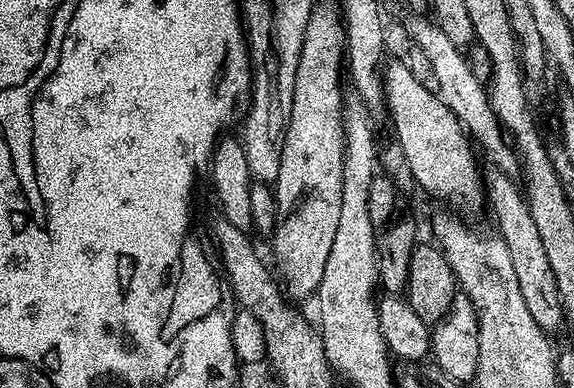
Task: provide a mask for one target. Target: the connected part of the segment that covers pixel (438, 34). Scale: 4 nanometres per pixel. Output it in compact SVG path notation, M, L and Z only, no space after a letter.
M413 17L409 23L409 35L413 43L425 54L427 62L433 66L435 90L441 100L453 110L455 117L461 122L472 138L489 154L494 168L504 175L513 177L518 174L519 160L517 152L500 120L497 119L495 109L489 104L489 93L482 76L470 65L466 52L457 47L443 34L443 29L429 17Z

